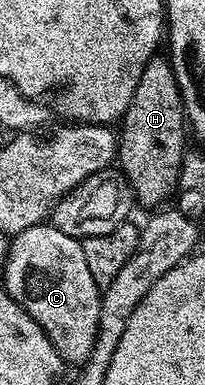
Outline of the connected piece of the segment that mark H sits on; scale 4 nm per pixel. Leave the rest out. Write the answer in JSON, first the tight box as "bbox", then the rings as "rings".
{"bbox":[117,53,188,209],"rings":[[[156,53],[144,65],[144,73],[140,73],[140,85],[136,85],[136,93],[132,93],[132,105],[128,105],[125,115],[120,120],[120,138],[118,141],[117,166],[130,182],[137,206],[158,209],[177,188],[182,173],[182,156],[187,150],[188,120],[182,105],[182,94],[174,76],[174,70],[165,54]]]}

